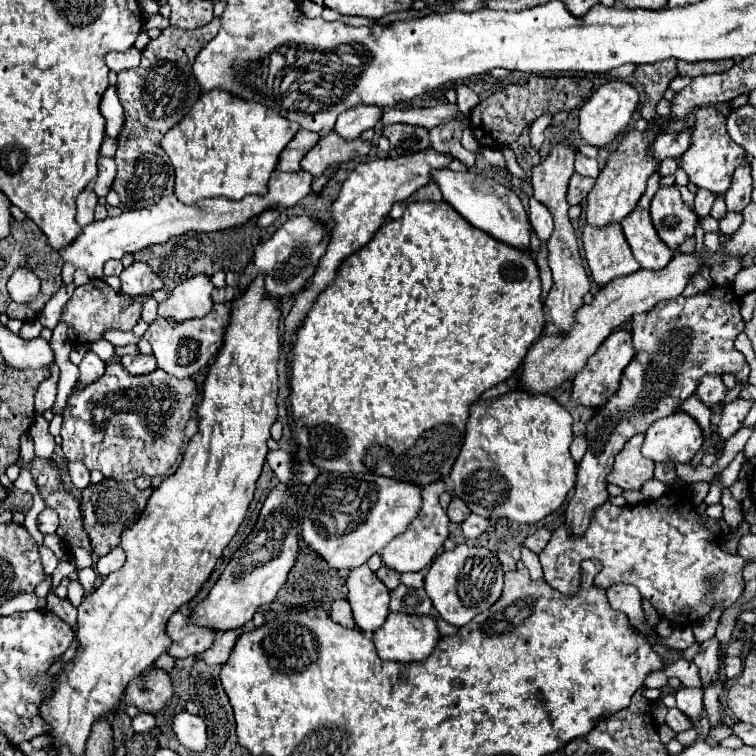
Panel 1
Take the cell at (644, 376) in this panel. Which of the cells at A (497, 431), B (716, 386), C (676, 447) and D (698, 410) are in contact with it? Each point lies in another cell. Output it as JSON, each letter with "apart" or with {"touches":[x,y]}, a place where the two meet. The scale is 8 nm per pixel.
{"A":{"touches":[575,483]},"B":{"touches":[702,377]},"C":{"touches":[660,418]},"D":{"touches":[685,399]}}

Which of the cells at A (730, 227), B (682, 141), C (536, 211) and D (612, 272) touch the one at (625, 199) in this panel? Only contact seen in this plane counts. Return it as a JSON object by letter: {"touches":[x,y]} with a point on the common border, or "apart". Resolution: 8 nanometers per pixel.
{"A":"apart","B":{"touches":[648,148]},"C":"apart","D":{"touches":[602,226]}}

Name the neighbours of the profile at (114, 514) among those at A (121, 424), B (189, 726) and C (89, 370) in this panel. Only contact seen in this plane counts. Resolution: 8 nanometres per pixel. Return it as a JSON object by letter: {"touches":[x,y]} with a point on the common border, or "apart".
{"A":{"touches":[119,480]},"B":"apart","C":"apart"}

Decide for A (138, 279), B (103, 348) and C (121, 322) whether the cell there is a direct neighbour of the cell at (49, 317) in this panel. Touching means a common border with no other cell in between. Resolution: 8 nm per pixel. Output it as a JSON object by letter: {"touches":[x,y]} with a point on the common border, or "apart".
{"A":"apart","B":"apart","C":{"touches":[66,302]}}

